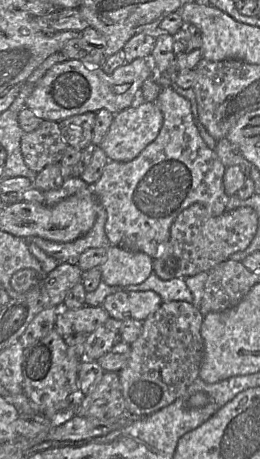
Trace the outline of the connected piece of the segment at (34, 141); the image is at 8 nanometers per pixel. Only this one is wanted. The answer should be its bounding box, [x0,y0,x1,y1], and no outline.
[21,120,68,174]

